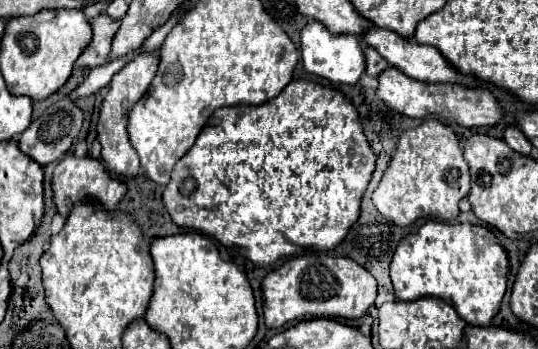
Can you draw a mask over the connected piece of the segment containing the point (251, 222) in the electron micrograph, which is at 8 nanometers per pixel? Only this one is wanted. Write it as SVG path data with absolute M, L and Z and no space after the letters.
M293 80L277 98L267 100L265 104L257 104L257 106L243 106L241 104L241 106L219 108L217 114L213 114L207 120L207 124L203 126L195 144L191 146L191 150L175 164L173 174L171 174L171 182L167 184L167 188L163 192L163 204L177 226L193 228L203 234L209 234L225 246L233 246L233 248L243 250L243 254L255 266L267 266L267 264L275 264L277 260L281 260L285 256L297 254L297 248L309 248L313 252L333 250L347 236L349 228L359 218L359 204L361 204L365 188L371 180L373 168L375 168L375 154L363 134L363 128L359 124L359 114L357 114L355 106L351 104L351 100L347 100L335 88L327 88L327 86L321 86L315 82L307 82L307 80Z

